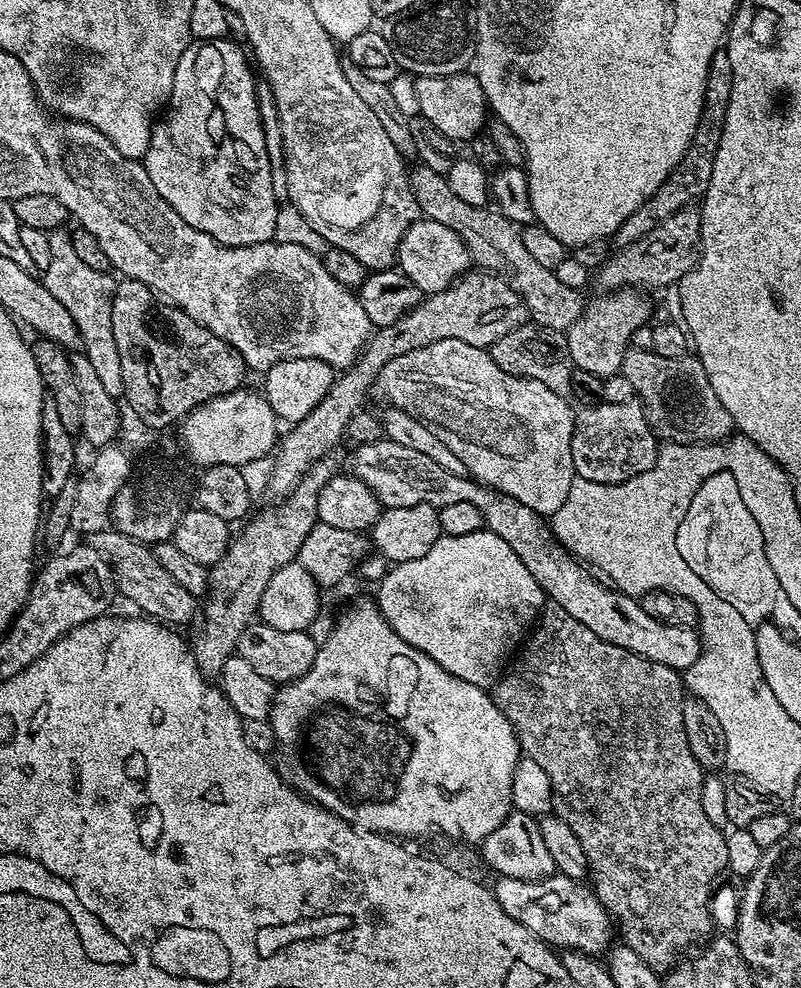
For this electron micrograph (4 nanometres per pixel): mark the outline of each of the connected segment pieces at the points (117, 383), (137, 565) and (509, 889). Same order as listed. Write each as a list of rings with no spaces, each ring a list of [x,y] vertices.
[[[57,230],[48,233],[50,242],[50,264],[42,272],[46,290],[70,310],[70,316],[76,323],[76,332],[82,351],[99,375],[99,381],[107,393],[120,398],[124,394],[122,382],[122,358],[118,358],[118,346],[114,343],[114,326],[112,325],[112,299],[116,293],[117,281],[111,280],[109,273],[92,270],[78,258],[72,245],[71,235],[67,231]]]
[[[115,530],[90,533],[86,536],[86,544],[87,547],[98,550],[112,565],[112,578],[119,595],[125,596],[136,607],[133,609],[139,610],[145,617],[155,618],[165,626],[184,624],[195,616],[197,619],[198,597],[190,594],[190,590],[183,586],[178,586],[174,578],[170,578],[170,574],[160,565],[155,551],[149,545],[132,540]]]
[[[559,874],[547,876],[545,880],[519,880],[509,876],[501,876],[495,882],[497,884],[493,883],[491,889],[498,898],[498,906],[502,906],[502,910],[506,910],[506,914],[510,914],[510,918],[521,920],[526,926],[526,930],[533,932],[539,940],[544,941],[553,949],[575,950],[595,957],[599,957],[600,952],[604,954],[609,951],[610,945],[613,943],[614,920],[587,883]]]

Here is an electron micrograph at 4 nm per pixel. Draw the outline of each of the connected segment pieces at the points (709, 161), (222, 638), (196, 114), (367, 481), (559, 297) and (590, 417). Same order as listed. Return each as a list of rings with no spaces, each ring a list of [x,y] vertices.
[[[721,50],[714,54],[714,58],[710,62],[710,70],[706,78],[706,94],[704,95],[704,114],[700,117],[700,125],[696,127],[692,144],[686,150],[679,166],[668,175],[666,182],[662,182],[662,186],[658,186],[656,193],[645,204],[638,206],[638,210],[634,210],[634,214],[630,214],[630,218],[626,218],[626,222],[622,222],[618,233],[621,245],[638,242],[638,238],[650,234],[650,230],[654,230],[654,226],[658,226],[663,220],[670,218],[670,214],[689,207],[695,201],[692,200],[695,196],[696,199],[703,197],[704,191],[710,186],[710,174],[714,170],[714,154],[718,150],[718,142],[722,134],[722,124],[730,98],[731,85],[730,58],[727,51]]]
[[[328,458],[317,460],[310,471],[302,477],[300,485],[292,491],[291,496],[283,497],[279,502],[276,502],[273,508],[262,509],[256,517],[253,515],[244,524],[249,523],[241,530],[240,537],[237,540],[235,537],[229,543],[228,553],[217,564],[211,565],[210,597],[212,596],[212,601],[205,608],[203,605],[202,620],[204,616],[204,629],[197,634],[196,641],[191,641],[190,644],[192,655],[196,658],[196,664],[206,674],[219,673],[226,662],[226,658],[237,651],[237,644],[241,634],[249,624],[253,623],[254,617],[260,611],[262,590],[266,590],[270,578],[274,578],[274,574],[278,570],[282,570],[282,566],[293,563],[299,557],[306,538],[311,534],[312,528],[318,524],[316,515],[318,514],[320,491],[327,486],[333,475],[334,469],[332,469],[332,464],[328,461]]]
[[[228,38],[222,40],[197,40],[189,43],[188,49],[182,54],[182,58],[178,58],[178,70],[174,70],[172,99],[166,105],[167,111],[163,113],[163,116],[165,115],[164,120],[162,116],[162,118],[155,121],[150,144],[142,158],[144,168],[150,174],[150,182],[154,182],[154,190],[158,190],[158,194],[162,194],[162,198],[166,202],[170,202],[170,206],[174,206],[174,210],[178,210],[178,218],[182,218],[182,222],[190,222],[190,226],[194,226],[194,230],[198,230],[202,234],[208,234],[210,238],[214,238],[220,244],[225,244],[228,248],[245,248],[255,244],[269,243],[273,239],[276,211],[278,209],[274,186],[270,182],[270,158],[268,157],[268,147],[264,141],[264,127],[258,114],[258,102],[256,101],[258,80],[257,77],[252,77],[253,65],[250,63],[246,52],[246,57],[244,57],[243,51],[245,52],[245,49],[239,43],[233,43]]]
[[[387,438],[357,444],[354,451],[351,475],[364,483],[380,499],[384,508],[429,504],[439,510],[454,502],[471,502],[484,515],[484,528],[498,534],[498,538],[502,538],[502,542],[506,542],[510,550],[522,558],[526,570],[534,574],[534,582],[538,582],[545,597],[551,603],[562,606],[570,618],[578,618],[578,622],[582,622],[586,630],[598,634],[602,642],[622,646],[622,650],[630,650],[630,654],[638,654],[650,662],[662,662],[662,666],[677,670],[686,670],[696,663],[702,651],[702,641],[695,627],[667,624],[658,622],[658,618],[650,618],[650,614],[642,610],[637,597],[618,592],[603,579],[597,578],[567,548],[556,546],[552,549],[554,540],[545,517],[530,510],[530,506],[522,506],[518,498],[497,492],[471,475],[450,474],[450,470],[442,470],[442,466],[426,458],[426,454],[398,446],[398,442]]]
[[[417,163],[415,167],[410,172],[411,185],[421,213],[427,219],[442,222],[442,226],[450,226],[458,238],[462,238],[473,265],[503,278],[528,307],[531,323],[566,333],[568,328],[578,322],[582,311],[579,290],[559,280],[553,269],[540,265],[530,255],[517,225],[511,224],[495,207],[483,204],[470,206],[470,202],[462,202],[462,198],[450,190],[447,175],[430,170],[425,164]]]
[[[635,399],[618,404],[601,402],[584,406],[575,413],[575,418],[576,425],[570,438],[570,458],[572,471],[579,479],[599,484],[621,484],[656,466],[658,437],[652,433],[652,428],[646,422],[643,406]]]

